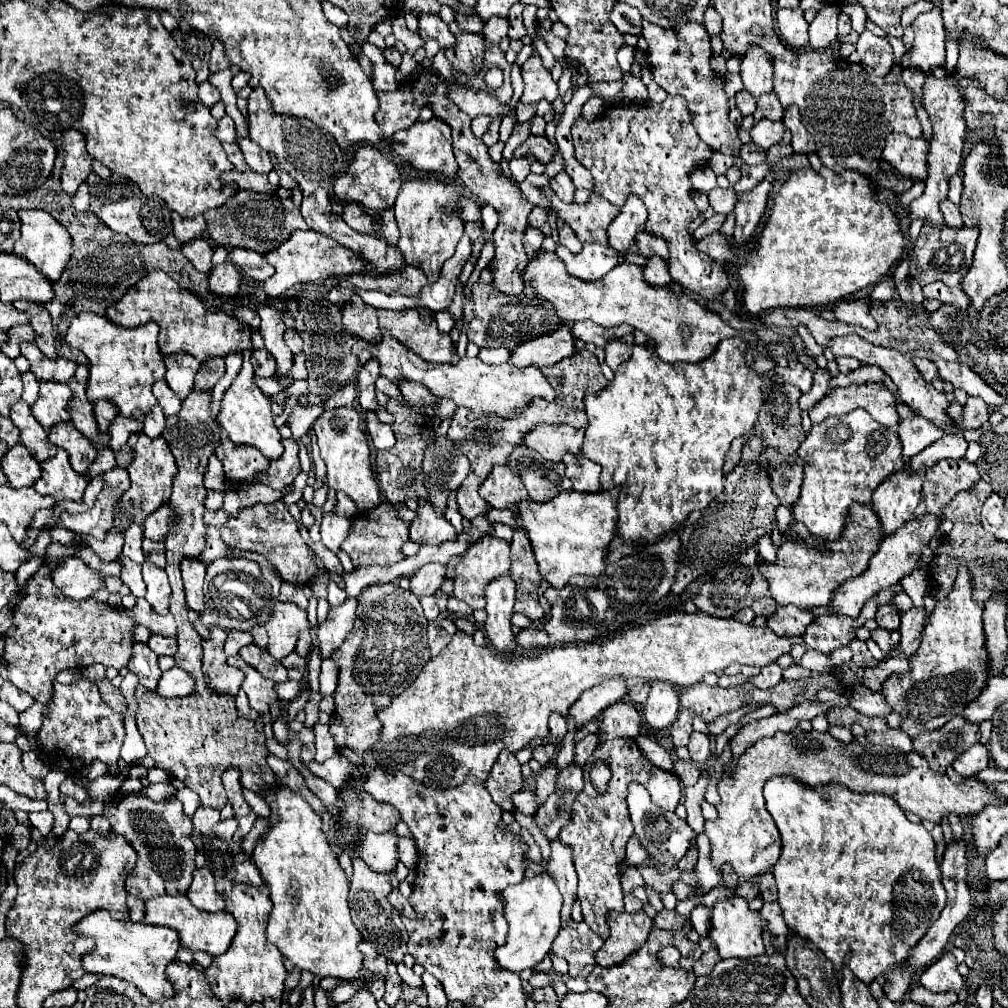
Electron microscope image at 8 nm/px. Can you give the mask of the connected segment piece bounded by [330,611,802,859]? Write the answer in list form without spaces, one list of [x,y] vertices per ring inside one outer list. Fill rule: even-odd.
[[[670,613],[662,615],[656,621],[634,625],[632,629],[624,631],[622,635],[616,635],[612,641],[594,641],[584,645],[564,645],[564,647],[546,647],[534,651],[530,657],[528,653],[514,657],[498,657],[494,649],[478,647],[472,641],[472,635],[466,635],[458,631],[452,641],[442,649],[436,657],[432,657],[420,675],[414,679],[414,683],[392,699],[390,707],[378,711],[378,719],[382,723],[382,737],[370,753],[366,753],[366,763],[362,763],[362,771],[350,769],[350,779],[344,787],[338,789],[338,797],[344,801],[344,807],[338,809],[338,821],[344,823],[342,835],[330,837],[332,847],[348,853],[352,859],[358,857],[354,849],[348,847],[348,835],[350,829],[372,829],[372,833],[384,833],[392,831],[400,823],[400,813],[386,803],[374,801],[366,789],[362,789],[366,777],[370,775],[370,769],[376,765],[384,769],[386,773],[400,771],[412,777],[418,783],[424,783],[432,789],[450,789],[460,783],[464,783],[466,775],[474,775],[480,781],[488,779],[488,773],[492,769],[492,763],[496,761],[500,749],[508,749],[510,753],[520,751],[536,737],[546,737],[550,733],[548,729],[548,717],[552,713],[558,713],[566,717],[570,705],[590,687],[598,685],[604,679],[610,677],[646,677],[652,681],[670,681],[670,685],[676,687],[688,687],[702,681],[704,673],[716,673],[728,667],[730,663],[742,663],[742,665],[756,665],[764,667],[770,661],[776,661],[780,655],[790,653],[796,643],[802,643],[802,637],[778,637],[768,627],[754,627],[744,625],[734,619],[718,619],[710,617],[706,613]]]

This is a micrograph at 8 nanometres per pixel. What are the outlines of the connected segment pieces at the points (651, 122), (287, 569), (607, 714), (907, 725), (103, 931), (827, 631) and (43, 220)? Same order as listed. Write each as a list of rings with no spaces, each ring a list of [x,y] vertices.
[[[670,95],[660,105],[642,103],[612,107],[596,121],[578,117],[572,123],[572,139],[576,159],[592,171],[596,179],[596,193],[618,207],[624,205],[630,193],[638,195],[646,203],[646,231],[668,241],[668,269],[674,281],[704,299],[718,299],[728,289],[726,271],[710,257],[700,255],[688,231],[688,225],[700,215],[690,197],[692,185],[688,175],[712,157],[712,149],[698,137],[690,121],[686,101]]]
[[[276,501],[270,505],[264,503],[256,503],[250,507],[242,507],[238,517],[228,515],[228,523],[224,527],[218,529],[222,535],[222,541],[228,547],[234,549],[242,549],[242,551],[256,551],[260,555],[264,555],[280,573],[280,577],[286,583],[296,583],[296,585],[304,585],[308,583],[316,571],[318,571],[318,563],[310,551],[310,547],[304,543],[304,539],[298,533],[298,523],[294,521],[294,517],[288,511],[288,505],[284,501]]]
[[[618,701],[610,705],[600,717],[598,717],[598,739],[616,739],[616,737],[626,737],[634,739],[640,733],[640,713],[636,707],[632,707],[626,701]]]
[[[962,567],[952,593],[948,593],[942,603],[936,603],[924,627],[922,643],[910,657],[910,673],[898,675],[896,683],[882,685],[882,697],[890,709],[902,717],[900,729],[912,739],[924,731],[940,729],[946,721],[960,715],[964,707],[980,695],[988,679],[988,651],[982,629],[984,609],[972,601],[970,581],[968,569]]]
[[[100,909],[78,921],[78,925],[74,925],[74,933],[92,937],[96,941],[94,949],[82,955],[82,967],[86,973],[114,975],[118,979],[124,979],[136,985],[150,1001],[164,1001],[174,995],[172,983],[166,977],[166,965],[174,961],[176,951],[180,949],[180,941],[174,929],[132,921],[116,921]]]
[[[872,597],[864,607],[858,619],[850,619],[844,615],[824,615],[816,617],[814,623],[804,633],[804,643],[808,649],[830,655],[840,647],[846,647],[854,637],[856,629],[866,621],[874,619],[876,613],[876,597]]]
[[[32,209],[32,211],[18,211],[20,215],[20,237],[14,243],[12,253],[18,257],[24,257],[28,263],[32,263],[48,281],[56,283],[66,261],[70,259],[70,251],[72,251],[72,239],[68,235],[68,231],[46,211],[42,209]]]

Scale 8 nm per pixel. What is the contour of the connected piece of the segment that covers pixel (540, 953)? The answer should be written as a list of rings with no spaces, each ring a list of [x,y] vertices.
[[[542,873],[534,879],[524,879],[518,885],[510,885],[504,891],[504,899],[506,899],[506,921],[510,923],[510,931],[506,943],[494,951],[494,959],[502,969],[520,973],[524,969],[536,967],[548,955],[552,941],[560,929],[562,895],[554,885],[552,877],[548,873]]]

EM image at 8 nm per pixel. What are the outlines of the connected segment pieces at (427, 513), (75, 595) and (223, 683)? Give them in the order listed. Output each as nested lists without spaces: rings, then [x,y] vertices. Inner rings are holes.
[[[418,501],[416,519],[410,525],[410,539],[420,545],[440,545],[444,541],[458,539],[454,527],[440,515],[436,515],[430,501]]]
[[[66,557],[62,565],[54,567],[50,573],[54,585],[62,591],[64,597],[70,597],[74,601],[84,601],[92,597],[98,589],[104,587],[104,579],[98,571],[90,569],[84,561],[78,557]]]
[[[214,627],[210,631],[210,639],[204,641],[204,677],[210,689],[216,693],[228,693],[236,695],[242,683],[242,671],[228,667],[226,655],[224,655],[224,641],[226,631],[220,627]]]

